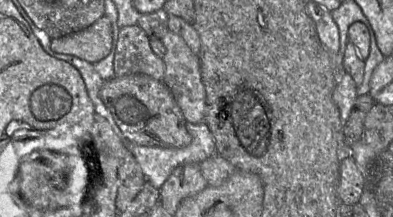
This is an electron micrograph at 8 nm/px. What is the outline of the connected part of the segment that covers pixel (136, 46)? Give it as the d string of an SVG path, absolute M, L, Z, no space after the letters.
M136 24L120 28L113 69L116 77L143 74L162 81L165 64L152 51L149 36Z

